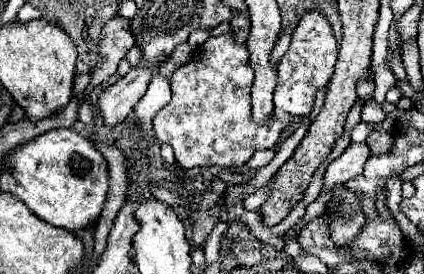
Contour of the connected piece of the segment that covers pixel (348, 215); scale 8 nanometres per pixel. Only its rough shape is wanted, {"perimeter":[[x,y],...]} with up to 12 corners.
{"perimeter":[[337,183],[325,205],[331,239],[347,245],[367,223],[363,195]]}

